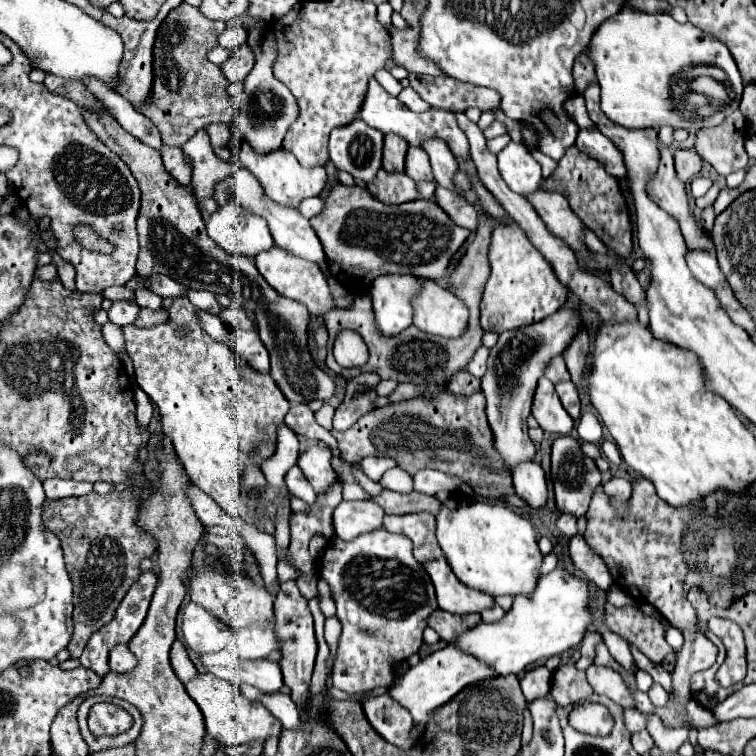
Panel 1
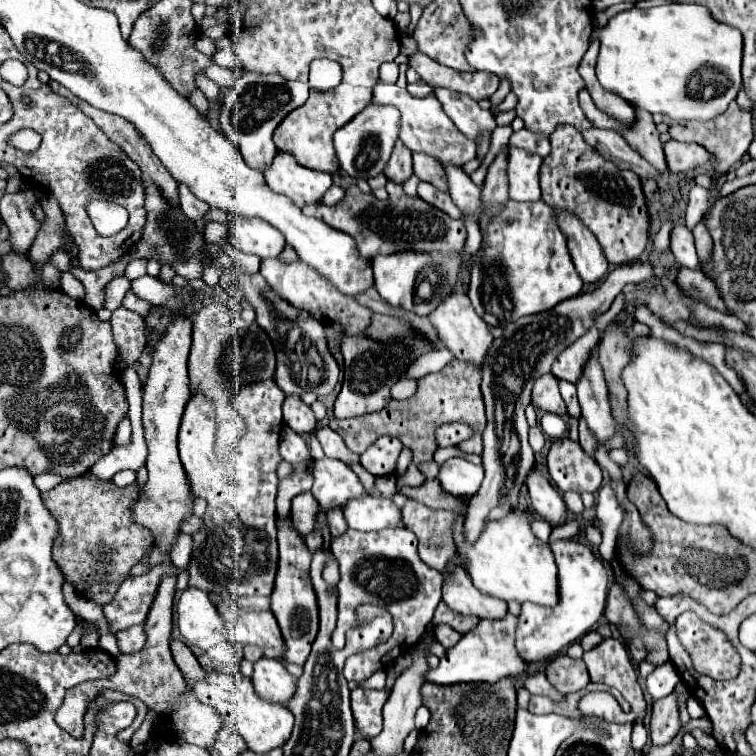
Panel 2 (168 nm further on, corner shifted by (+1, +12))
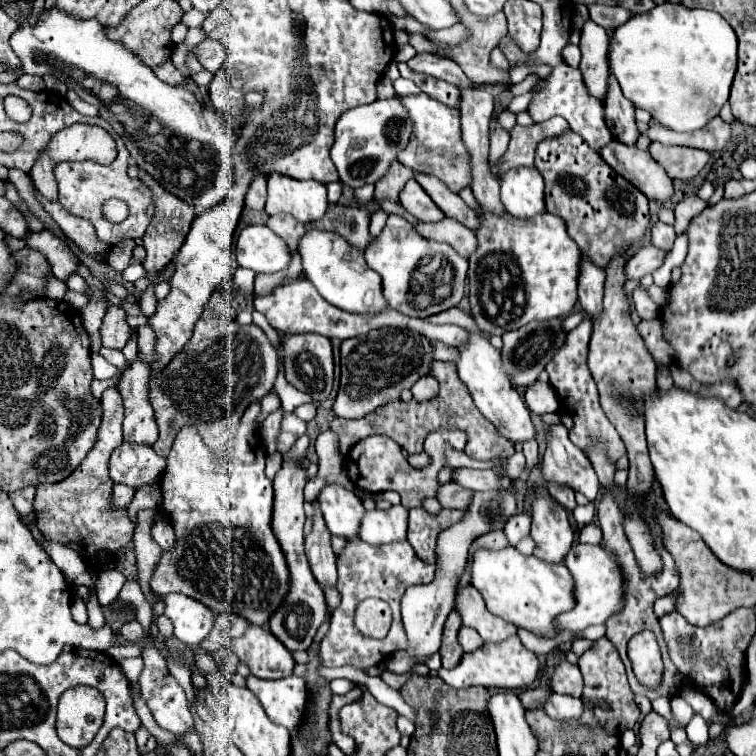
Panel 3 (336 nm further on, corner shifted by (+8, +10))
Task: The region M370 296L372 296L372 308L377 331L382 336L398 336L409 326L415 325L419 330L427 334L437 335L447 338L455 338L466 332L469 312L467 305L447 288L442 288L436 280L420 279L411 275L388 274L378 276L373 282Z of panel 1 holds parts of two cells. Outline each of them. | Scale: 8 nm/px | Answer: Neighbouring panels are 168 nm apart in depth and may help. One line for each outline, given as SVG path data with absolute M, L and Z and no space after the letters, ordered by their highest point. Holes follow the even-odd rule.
M388 274L373 282L370 296L377 331L382 336L398 336L412 326L412 297L421 287L420 277Z
M422 279L420 281L421 287L419 292L412 297L412 325L419 328L419 330L423 332L427 332L427 334L437 335L447 338L455 338L461 336L463 332L466 332L469 312L467 305L461 301L455 294L452 294L450 290L447 288L442 288L437 284L436 280L431 279Z

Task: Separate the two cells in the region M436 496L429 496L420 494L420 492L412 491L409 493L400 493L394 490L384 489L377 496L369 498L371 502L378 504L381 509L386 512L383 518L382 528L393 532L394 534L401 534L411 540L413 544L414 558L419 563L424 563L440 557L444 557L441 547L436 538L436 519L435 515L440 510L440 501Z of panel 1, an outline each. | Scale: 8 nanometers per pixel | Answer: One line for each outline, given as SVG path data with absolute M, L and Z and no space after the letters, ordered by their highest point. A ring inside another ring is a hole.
M384 489L379 495L369 498L369 500L378 504L386 512L386 515L403 515L420 512L429 512L436 515L438 510L440 510L440 501L435 497L420 494L417 491L400 493Z
M429 512L385 515L382 528L411 540L414 558L424 563L444 557L436 538L436 519Z

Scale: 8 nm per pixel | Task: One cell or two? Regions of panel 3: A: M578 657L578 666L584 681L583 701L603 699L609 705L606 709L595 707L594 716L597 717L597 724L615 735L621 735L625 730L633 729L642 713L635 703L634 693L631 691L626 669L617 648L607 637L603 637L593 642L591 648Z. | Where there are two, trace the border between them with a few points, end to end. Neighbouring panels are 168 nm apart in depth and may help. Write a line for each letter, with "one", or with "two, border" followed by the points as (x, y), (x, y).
A: one

